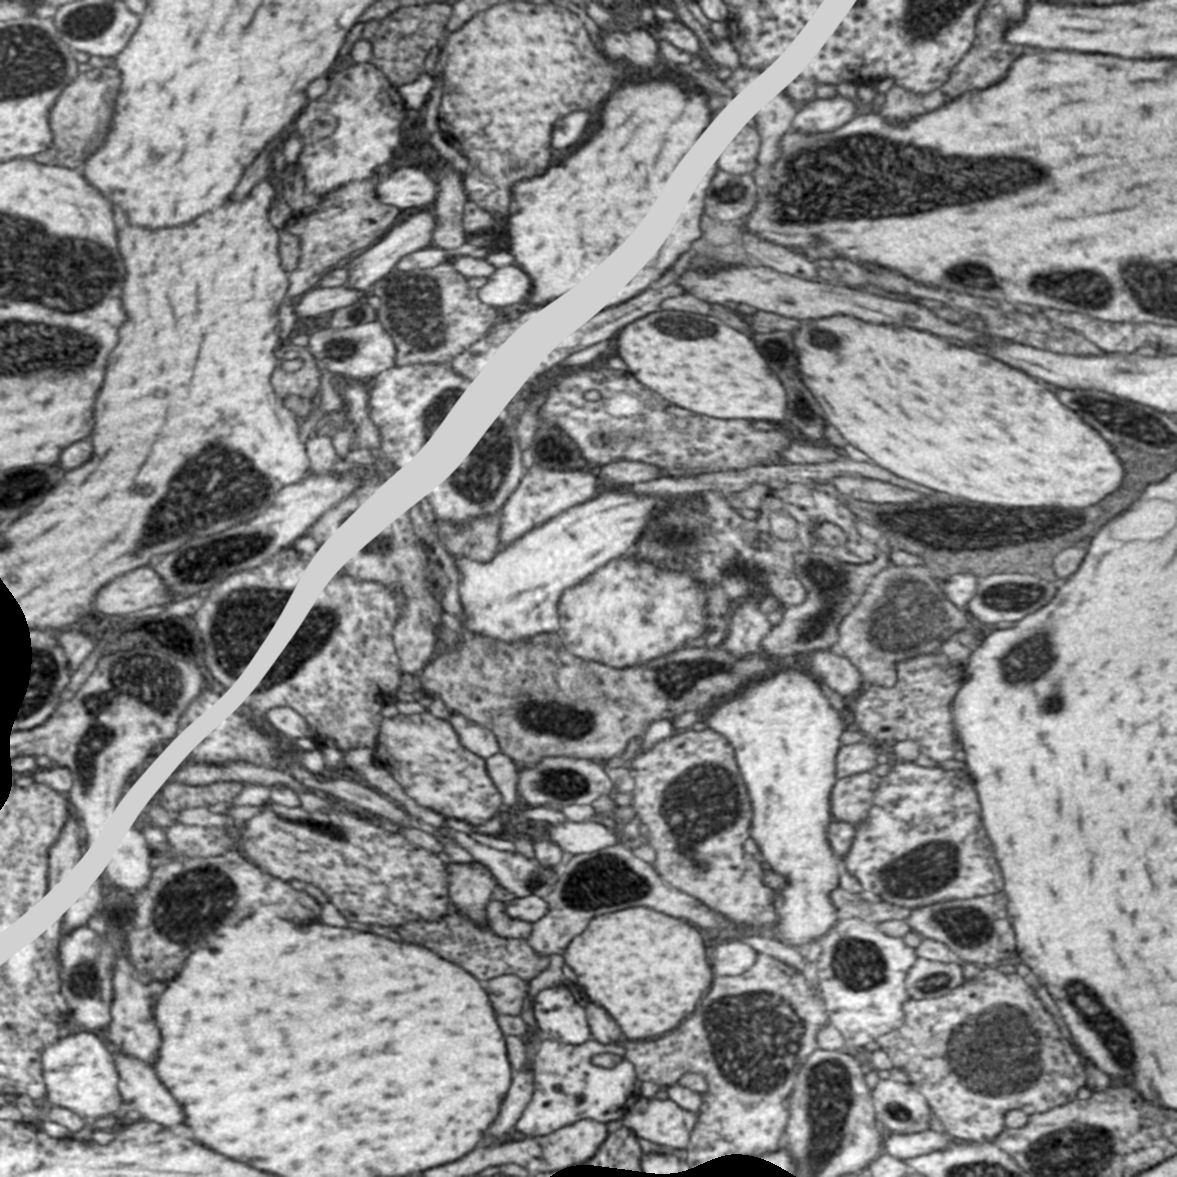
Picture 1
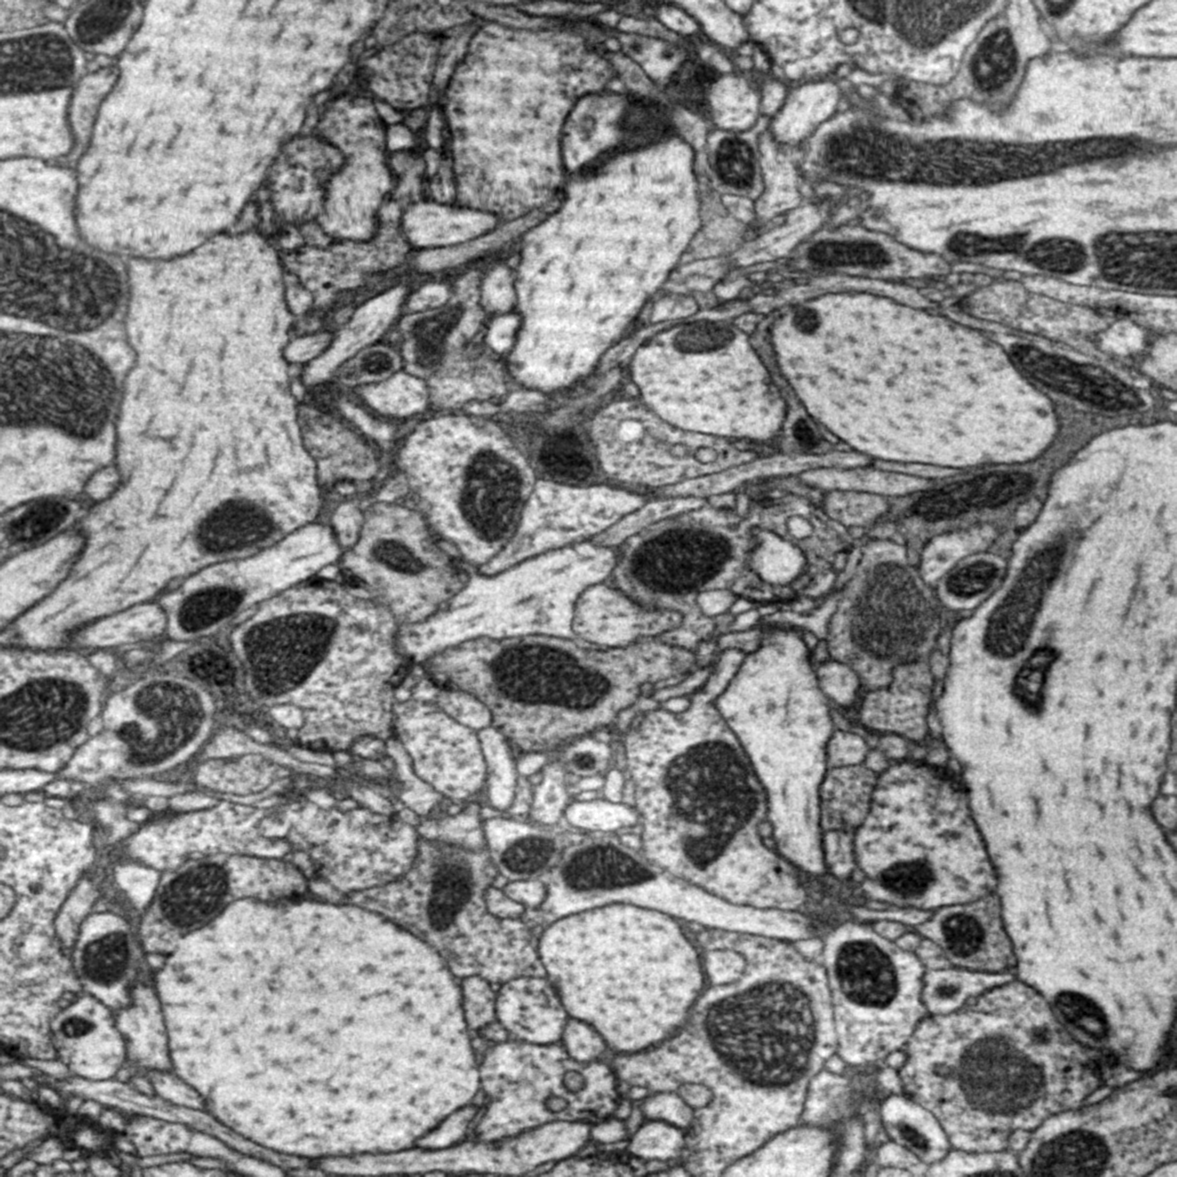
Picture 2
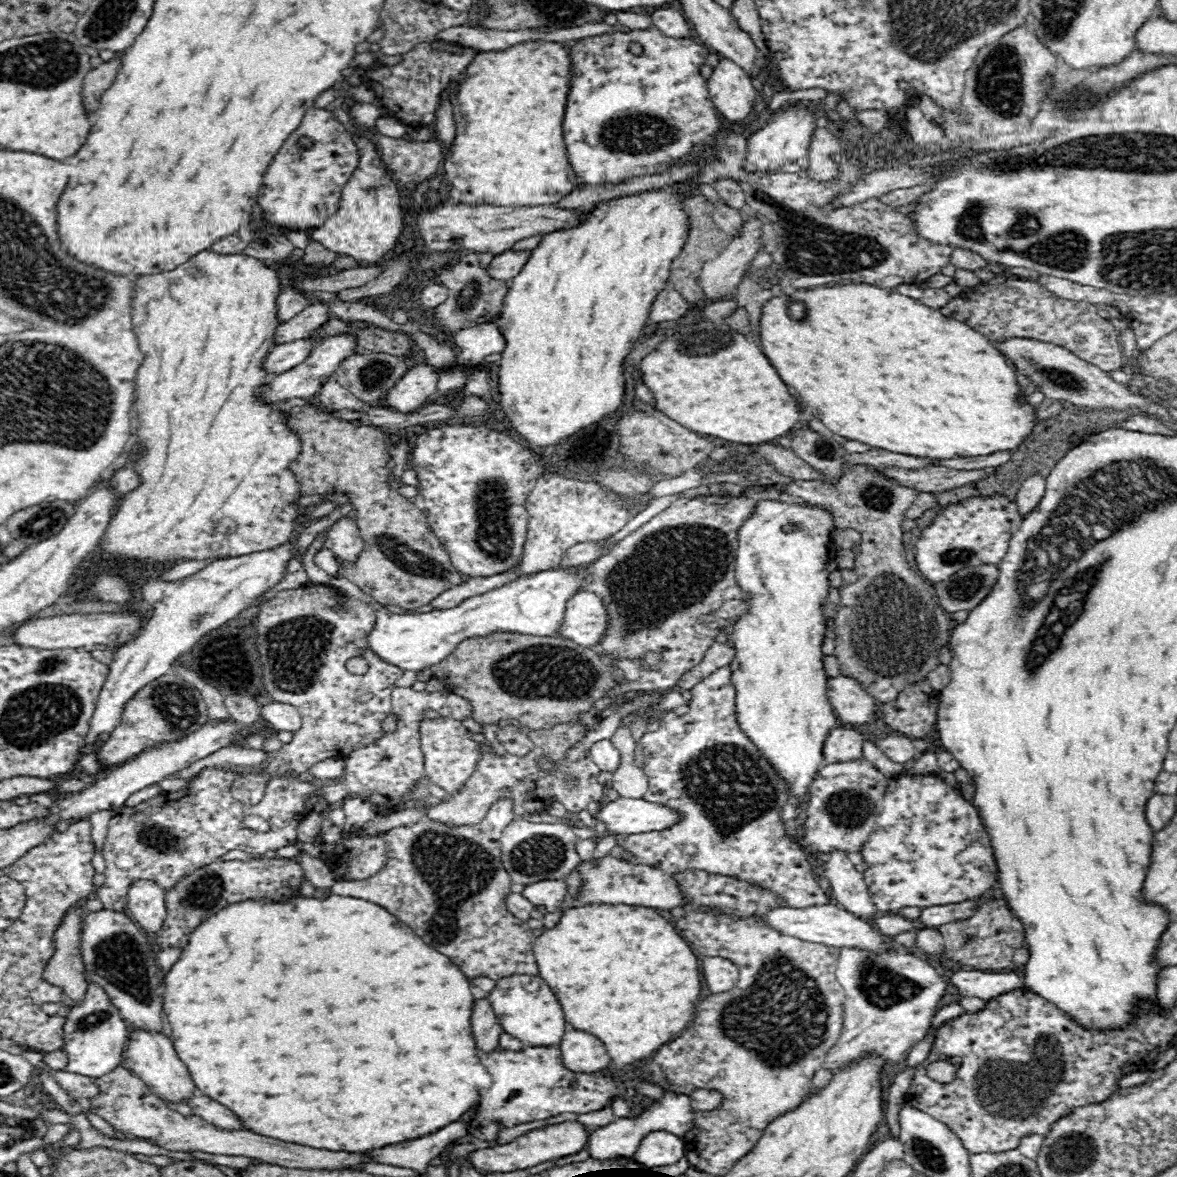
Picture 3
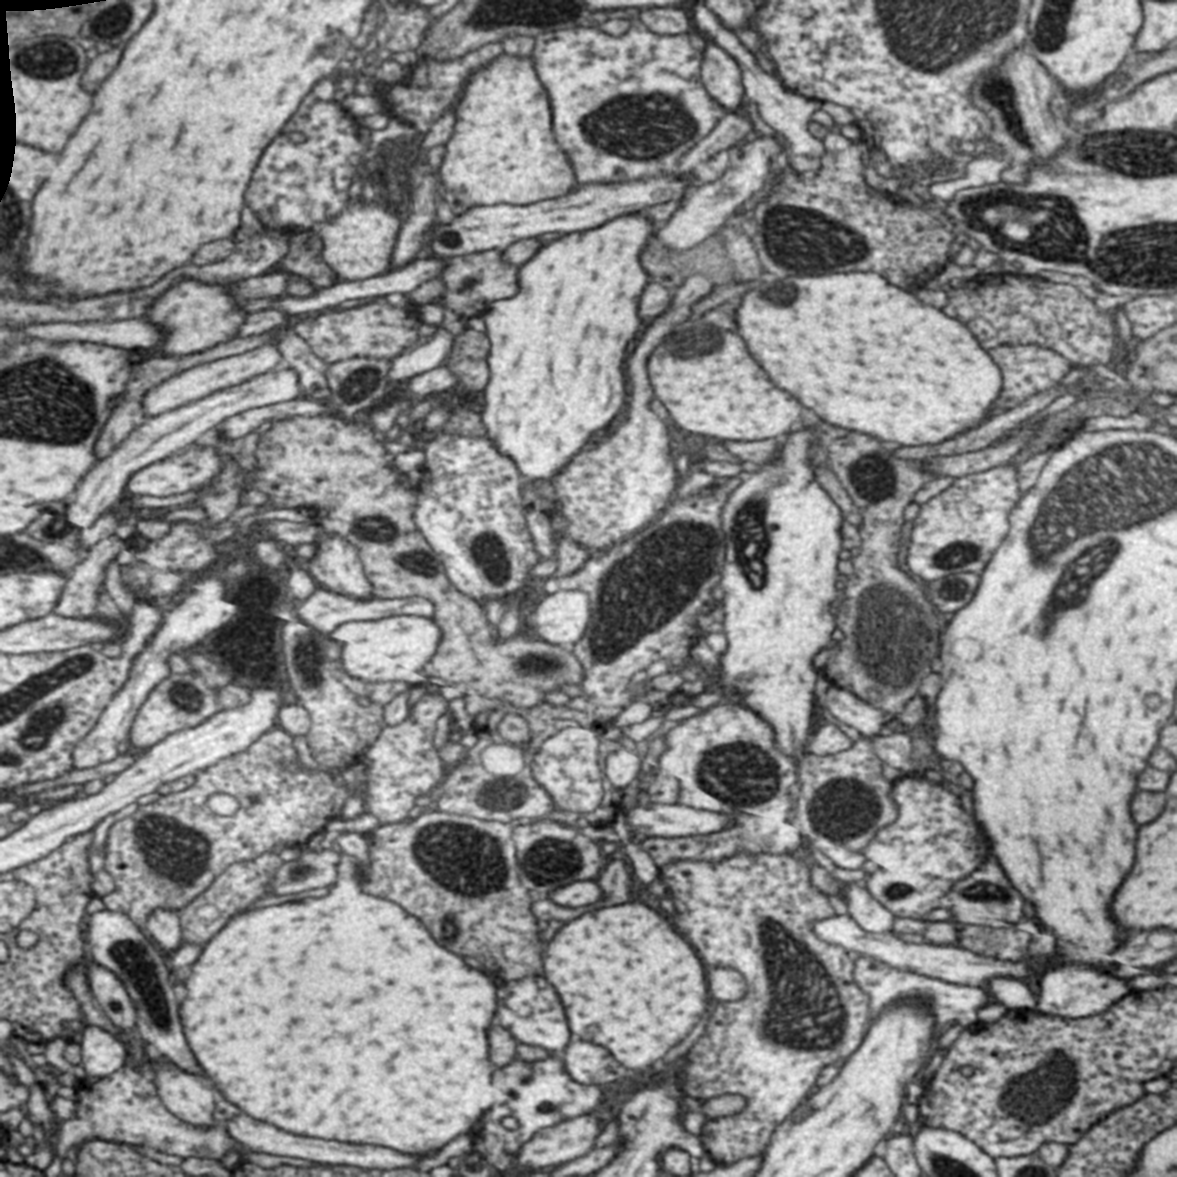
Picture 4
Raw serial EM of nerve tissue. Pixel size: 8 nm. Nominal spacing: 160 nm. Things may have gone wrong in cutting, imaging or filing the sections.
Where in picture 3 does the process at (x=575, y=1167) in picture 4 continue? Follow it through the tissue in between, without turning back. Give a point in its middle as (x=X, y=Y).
(x=673, y=1113)

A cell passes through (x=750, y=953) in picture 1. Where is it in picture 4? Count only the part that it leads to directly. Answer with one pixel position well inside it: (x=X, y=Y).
(x=727, y=984)

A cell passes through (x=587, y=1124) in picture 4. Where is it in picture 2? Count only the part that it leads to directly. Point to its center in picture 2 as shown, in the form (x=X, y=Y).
(x=556, y=1141)

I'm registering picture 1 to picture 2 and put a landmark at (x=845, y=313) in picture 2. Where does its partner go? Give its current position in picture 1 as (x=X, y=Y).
(x=858, y=327)

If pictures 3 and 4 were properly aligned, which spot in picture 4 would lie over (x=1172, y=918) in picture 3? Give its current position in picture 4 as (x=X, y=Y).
(x=1164, y=915)

